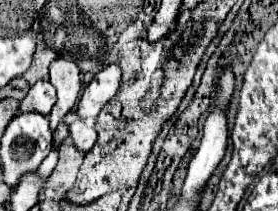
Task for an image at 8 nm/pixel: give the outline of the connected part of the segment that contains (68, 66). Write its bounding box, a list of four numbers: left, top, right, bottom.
[50,57,80,131]

